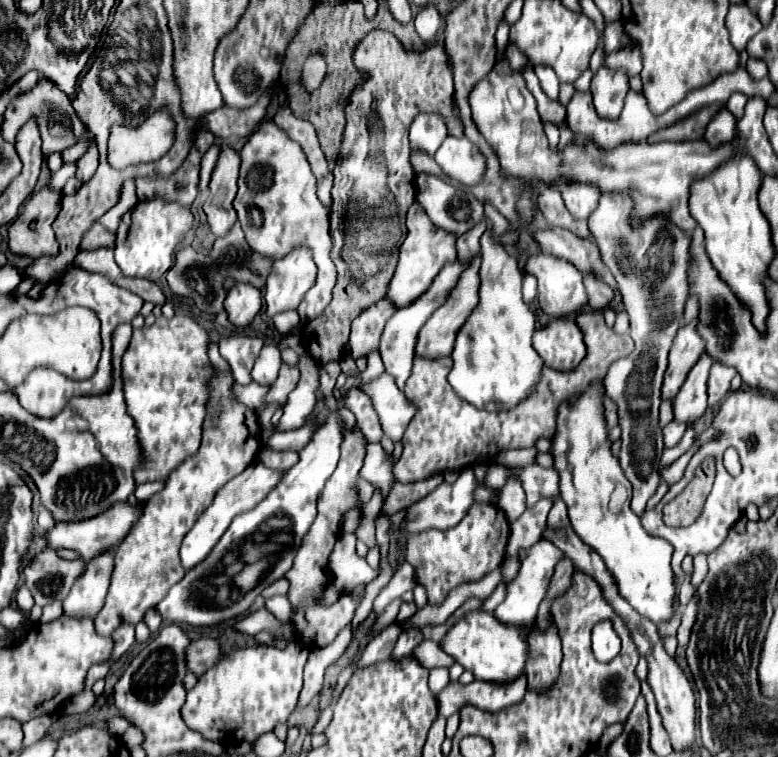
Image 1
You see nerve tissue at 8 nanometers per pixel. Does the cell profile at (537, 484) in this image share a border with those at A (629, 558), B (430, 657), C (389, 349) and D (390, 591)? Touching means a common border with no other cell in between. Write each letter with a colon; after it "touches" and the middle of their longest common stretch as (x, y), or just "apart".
A: touches (558, 481)
B: apart
C: apart
D: apart

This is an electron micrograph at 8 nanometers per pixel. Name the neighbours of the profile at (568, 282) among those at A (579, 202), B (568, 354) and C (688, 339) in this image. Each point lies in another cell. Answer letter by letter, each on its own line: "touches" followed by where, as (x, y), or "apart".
A: apart
B: touches (561, 316)
C: apart

